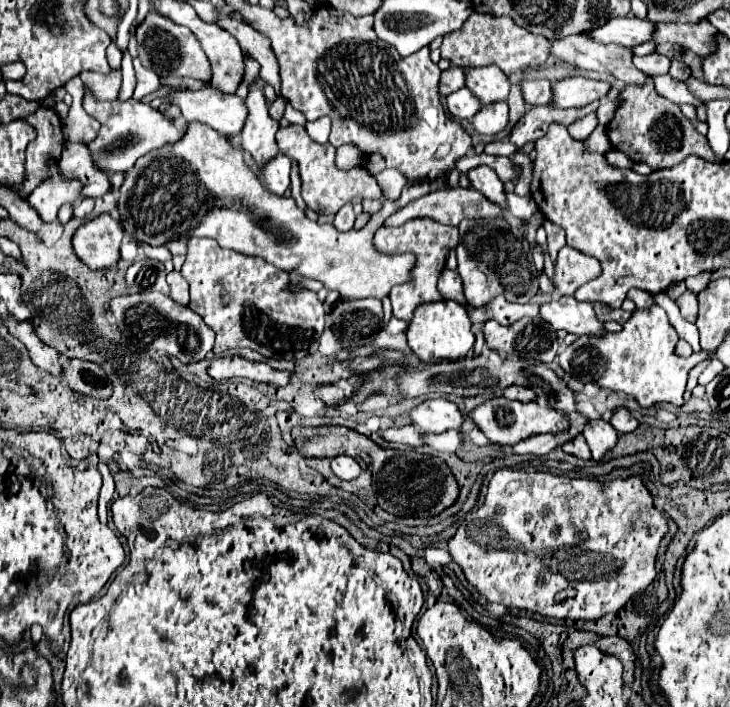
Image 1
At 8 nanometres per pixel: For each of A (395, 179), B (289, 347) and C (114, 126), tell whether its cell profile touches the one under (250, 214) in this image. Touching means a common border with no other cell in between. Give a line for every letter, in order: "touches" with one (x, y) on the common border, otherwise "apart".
A: touches (398, 196)
B: touches (240, 252)
C: touches (145, 154)

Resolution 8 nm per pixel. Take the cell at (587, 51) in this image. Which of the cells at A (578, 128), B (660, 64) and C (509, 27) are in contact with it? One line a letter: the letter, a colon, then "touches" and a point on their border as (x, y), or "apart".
A: apart
B: touches (638, 68)
C: touches (548, 49)

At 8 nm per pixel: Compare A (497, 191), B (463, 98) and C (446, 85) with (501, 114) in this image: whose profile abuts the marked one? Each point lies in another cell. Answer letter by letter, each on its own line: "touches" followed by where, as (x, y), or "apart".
A: apart
B: touches (476, 112)
C: apart

